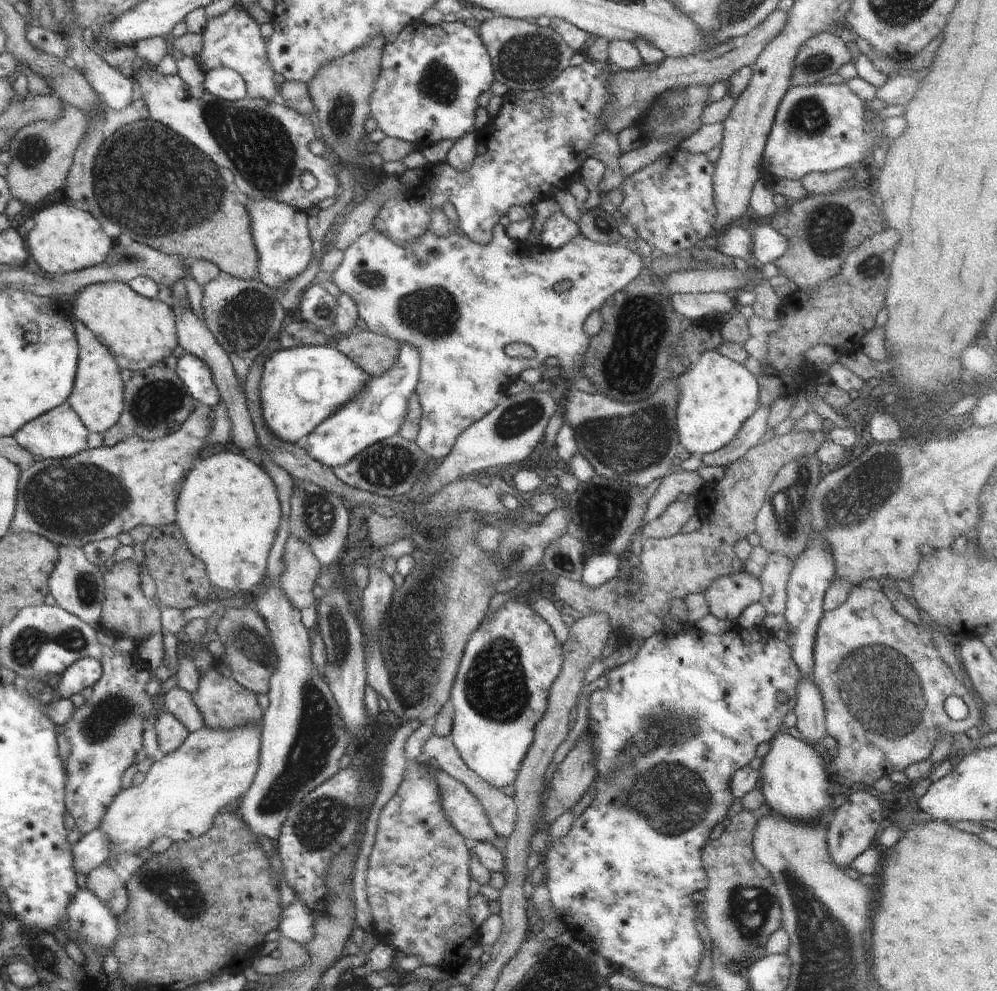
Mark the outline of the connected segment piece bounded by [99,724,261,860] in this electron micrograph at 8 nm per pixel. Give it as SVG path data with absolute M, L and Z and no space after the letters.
M261 724L258 727L247 725L234 731L202 727L199 731L190 733L178 750L154 761L143 784L121 789L100 821L99 827L105 831L111 844L111 859L122 855L137 855L161 836L168 836L175 843L196 840L210 832L213 818L218 811L240 799L254 780L259 765L260 737Z

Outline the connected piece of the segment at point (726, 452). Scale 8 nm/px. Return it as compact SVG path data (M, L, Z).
M758 407L746 420L733 439L722 448L701 456L703 467L726 467L729 463L742 458L748 450L759 444L766 432L770 407Z

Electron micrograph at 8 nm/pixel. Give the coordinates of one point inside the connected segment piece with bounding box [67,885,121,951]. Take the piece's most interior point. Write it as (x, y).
(89, 916)

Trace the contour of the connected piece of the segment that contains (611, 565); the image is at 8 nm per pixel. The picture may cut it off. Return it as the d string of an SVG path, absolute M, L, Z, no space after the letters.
M610 551L589 553L583 566L581 581L590 588L602 586L618 575L619 557L621 556Z

